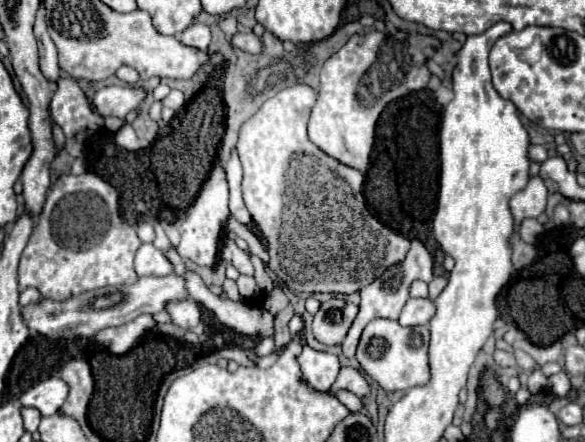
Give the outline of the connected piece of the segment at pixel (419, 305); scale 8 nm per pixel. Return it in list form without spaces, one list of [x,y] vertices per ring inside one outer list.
[[[409,299],[401,311],[399,323],[405,327],[425,325],[435,315],[435,303],[431,299]]]

